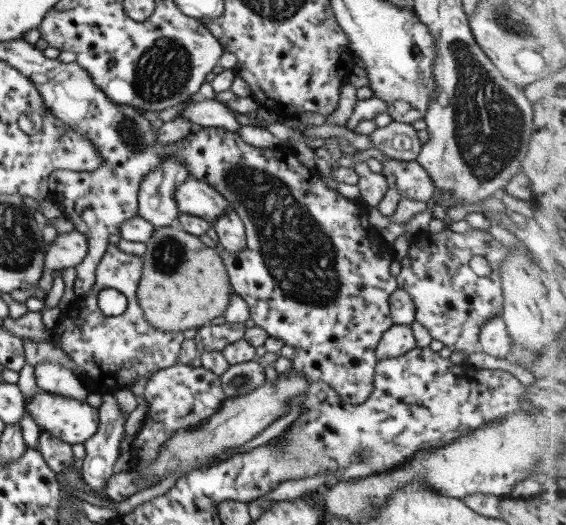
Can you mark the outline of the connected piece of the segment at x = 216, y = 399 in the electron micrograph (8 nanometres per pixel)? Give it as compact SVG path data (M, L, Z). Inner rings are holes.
M179 363L157 370L145 385L144 398L148 403L148 411L141 429L133 437L129 469L125 473L113 474L105 485L103 495L113 502L125 501L127 497L145 489L141 473L145 473L159 460L163 445L177 431L191 430L198 427L199 423L205 423L221 409L228 397L223 391L219 375L203 366Z

